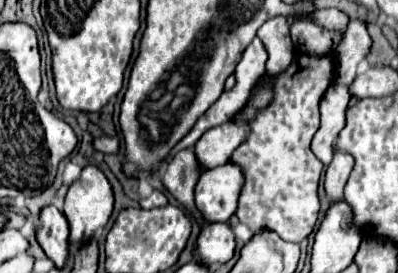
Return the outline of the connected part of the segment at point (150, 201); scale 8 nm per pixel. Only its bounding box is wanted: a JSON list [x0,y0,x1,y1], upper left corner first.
[141,190,169,210]

